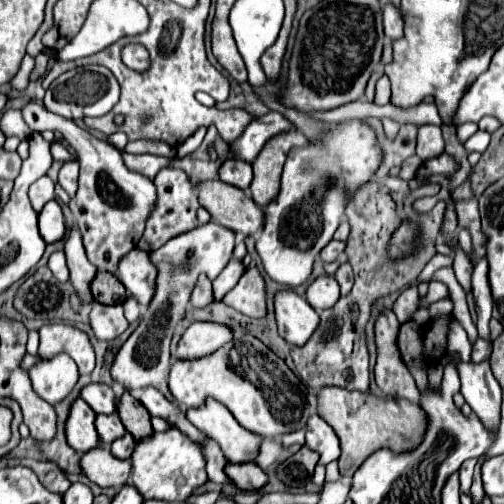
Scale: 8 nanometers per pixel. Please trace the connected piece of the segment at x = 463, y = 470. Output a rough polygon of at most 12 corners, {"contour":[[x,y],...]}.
{"contour":[[476,460],[462,462],[460,474],[460,490],[470,492],[472,472]]}

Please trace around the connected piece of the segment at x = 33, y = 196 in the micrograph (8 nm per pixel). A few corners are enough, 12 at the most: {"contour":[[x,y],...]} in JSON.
{"contour":[[42,176],[30,186],[36,212],[54,198],[54,182]]}

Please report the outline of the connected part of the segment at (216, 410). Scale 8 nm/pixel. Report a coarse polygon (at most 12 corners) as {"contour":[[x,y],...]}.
{"contour":[[218,400],[188,420],[220,444],[228,462],[254,462],[262,438]]}

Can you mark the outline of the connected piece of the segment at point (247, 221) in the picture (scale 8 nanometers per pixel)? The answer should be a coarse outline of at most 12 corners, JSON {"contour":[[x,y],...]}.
{"contour":[[220,180],[196,184],[200,206],[222,226],[254,236],[264,212]]}

